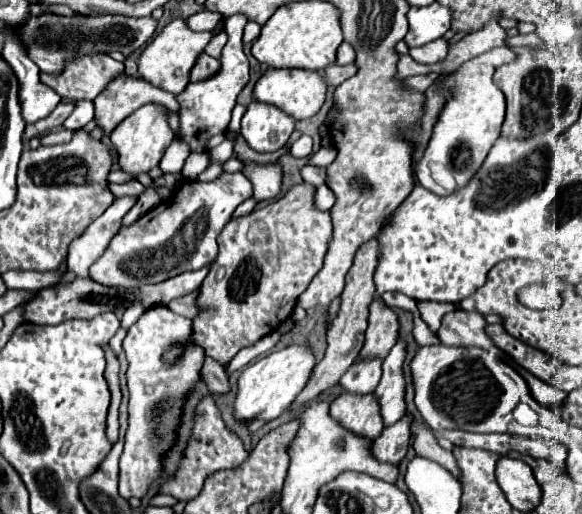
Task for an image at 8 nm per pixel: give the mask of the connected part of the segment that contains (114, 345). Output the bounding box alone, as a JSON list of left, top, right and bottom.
[109,329,128,368]

